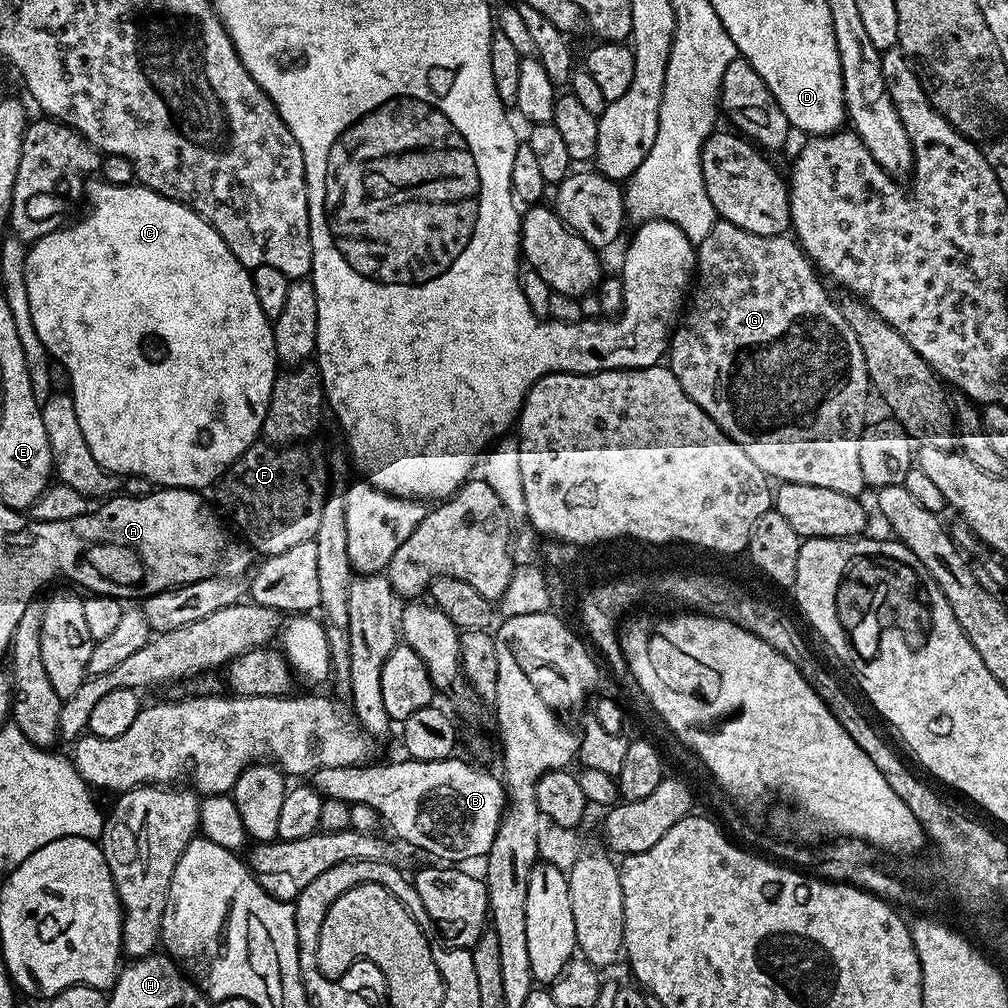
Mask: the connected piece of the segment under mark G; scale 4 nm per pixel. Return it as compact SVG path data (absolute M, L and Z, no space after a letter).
M717 219L710 234L706 234L704 241L696 248L696 271L694 287L690 292L690 303L672 333L670 351L667 353L666 360L688 397L731 440L738 442L738 446L742 446L742 450L753 460L754 466L758 466L758 470L762 470L769 479L781 483L825 487L828 490L858 498L866 490L866 482L862 478L859 465L858 442L861 440L867 421L868 392L870 396L868 371L858 338L854 338L854 330L850 330L846 318L840 313L834 300L832 304L827 290L820 285L819 279L821 280L821 277L812 261L805 256L804 249L791 235L759 236L734 226L729 220Z

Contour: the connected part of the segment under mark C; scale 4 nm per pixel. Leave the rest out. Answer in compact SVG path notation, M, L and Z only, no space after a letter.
M92 178L86 184L86 200L87 196L92 205L77 224L69 223L56 232L46 234L27 249L24 277L34 330L38 330L38 338L42 338L42 346L46 346L49 357L68 372L74 411L82 435L105 471L120 478L141 476L160 488L204 490L207 484L208 487L215 485L228 465L234 463L251 444L257 443L261 435L272 383L278 375L273 321L268 320L266 314L262 314L262 306L258 306L251 271L234 258L218 230L211 228L194 210L145 188L139 182L114 186L105 180Z

